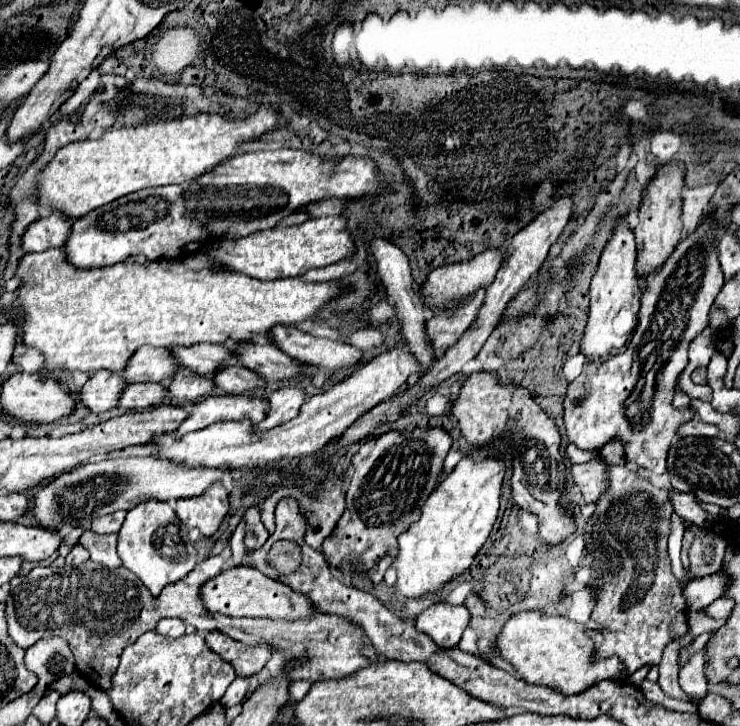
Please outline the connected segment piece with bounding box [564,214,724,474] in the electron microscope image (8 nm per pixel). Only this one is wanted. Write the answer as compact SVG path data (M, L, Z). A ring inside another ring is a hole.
M714 214L702 218L692 234L682 238L668 260L646 276L646 288L642 292L642 306L638 326L634 328L634 338L630 340L626 352L610 356L608 360L586 360L582 374L570 382L564 398L564 424L568 440L580 450L600 450L614 438L622 440L626 458L654 474L666 472L666 452L678 430L678 426L690 421L695 412L692 407L674 410L674 378L688 364L688 344L708 326L708 310L720 292L724 278L716 254L716 236L720 234Z

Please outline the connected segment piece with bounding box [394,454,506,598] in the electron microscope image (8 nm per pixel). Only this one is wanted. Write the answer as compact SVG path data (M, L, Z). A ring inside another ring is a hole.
M464 454L464 458L454 466L454 470L444 476L444 480L436 486L436 490L426 500L420 520L414 522L398 538L400 550L398 550L394 566L398 572L396 590L400 592L400 596L420 598L422 594L434 592L434 590L442 588L444 582L462 574L472 564L472 558L476 556L480 546L486 542L486 538L492 530L492 524L496 520L504 472L506 472L506 464L504 464L504 458L500 458L500 456L486 456L482 462L476 462L472 454Z

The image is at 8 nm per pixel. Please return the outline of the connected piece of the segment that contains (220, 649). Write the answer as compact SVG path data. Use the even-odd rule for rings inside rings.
M210 632L206 636L206 644L220 654L222 660L228 660L236 668L238 676L252 676L254 672L262 670L262 666L274 654L272 644L244 644L222 632Z

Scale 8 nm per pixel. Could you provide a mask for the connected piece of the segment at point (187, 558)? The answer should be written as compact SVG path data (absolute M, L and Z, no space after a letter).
M146 500L128 512L118 532L118 556L130 572L138 578L142 574L142 578L146 578L142 584L158 596L164 584L172 584L184 576L180 568L196 566L196 550L188 542L188 528L180 522L172 506L160 500Z

